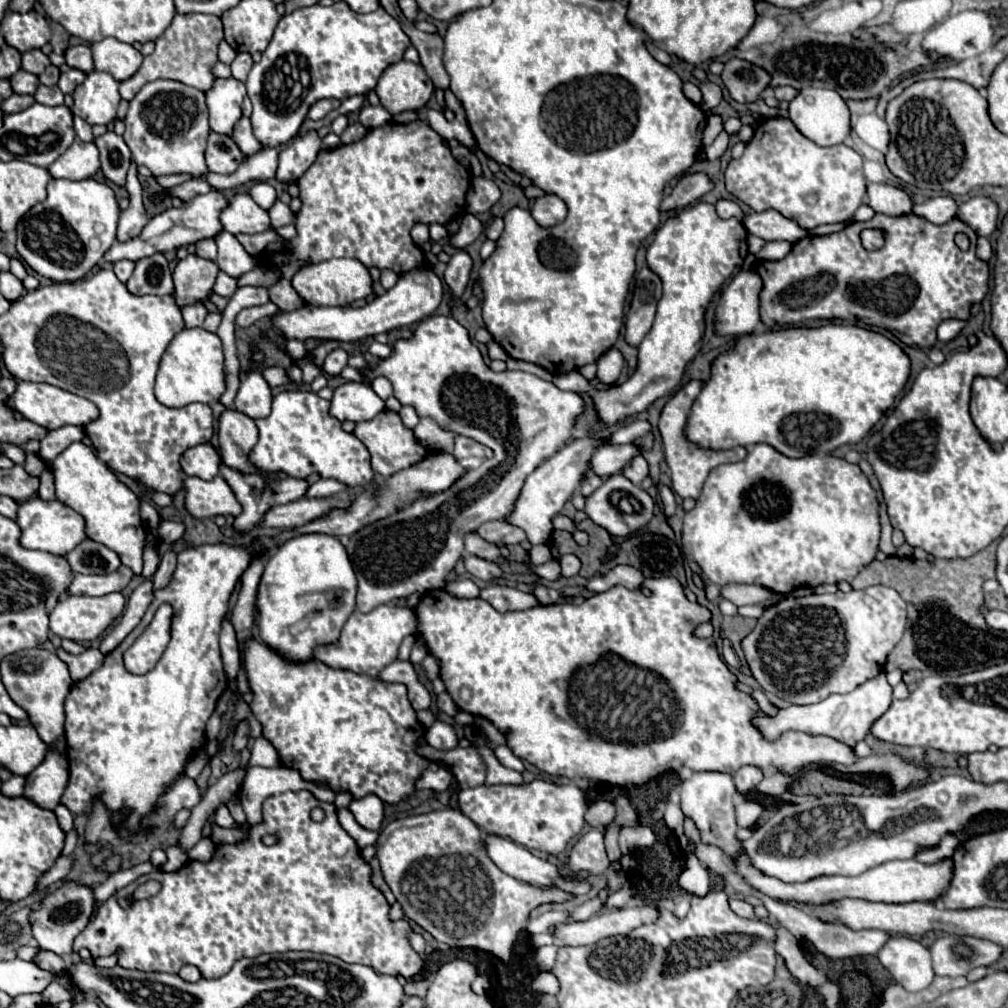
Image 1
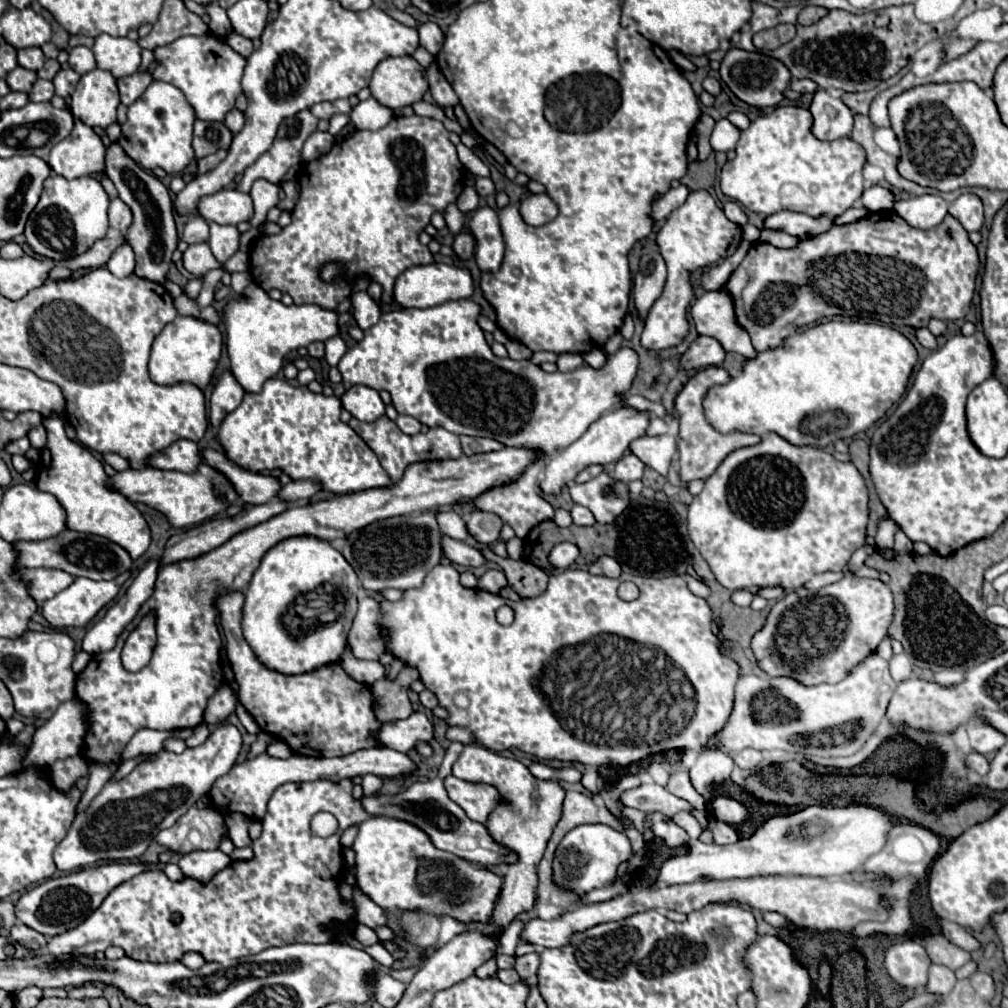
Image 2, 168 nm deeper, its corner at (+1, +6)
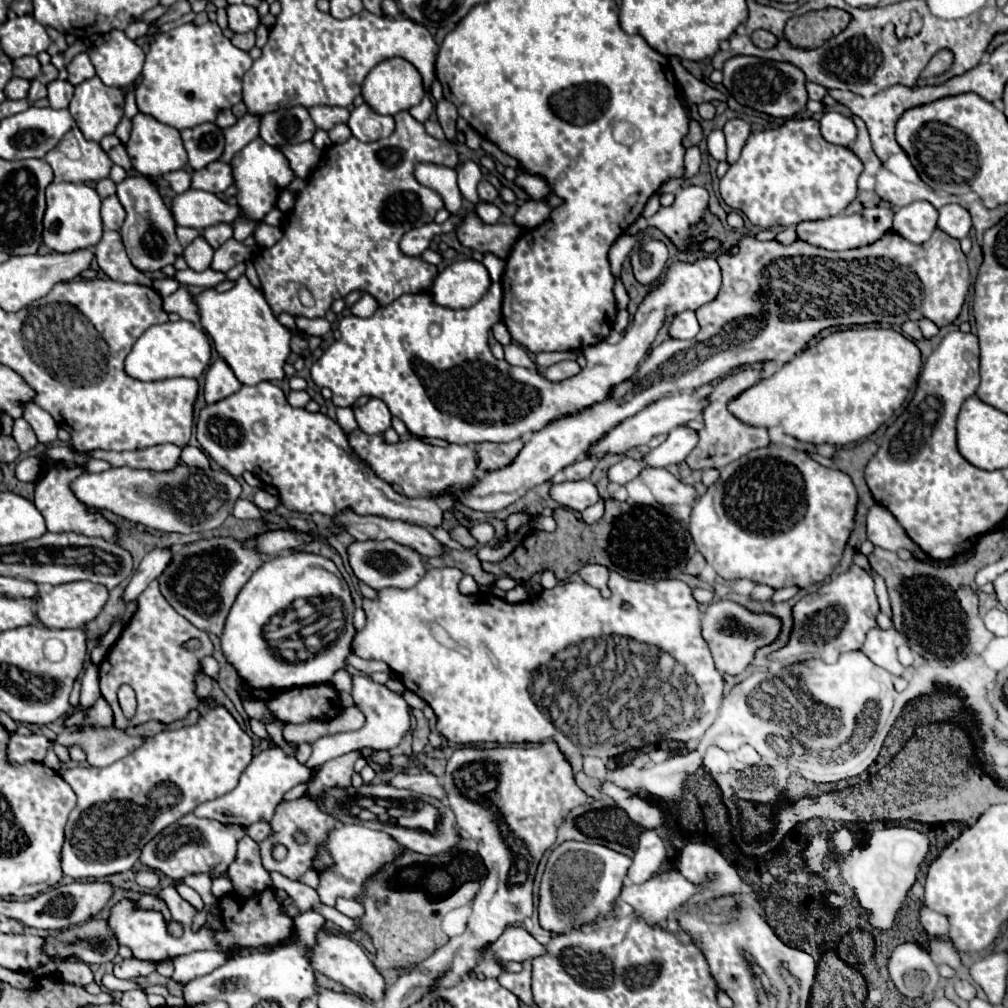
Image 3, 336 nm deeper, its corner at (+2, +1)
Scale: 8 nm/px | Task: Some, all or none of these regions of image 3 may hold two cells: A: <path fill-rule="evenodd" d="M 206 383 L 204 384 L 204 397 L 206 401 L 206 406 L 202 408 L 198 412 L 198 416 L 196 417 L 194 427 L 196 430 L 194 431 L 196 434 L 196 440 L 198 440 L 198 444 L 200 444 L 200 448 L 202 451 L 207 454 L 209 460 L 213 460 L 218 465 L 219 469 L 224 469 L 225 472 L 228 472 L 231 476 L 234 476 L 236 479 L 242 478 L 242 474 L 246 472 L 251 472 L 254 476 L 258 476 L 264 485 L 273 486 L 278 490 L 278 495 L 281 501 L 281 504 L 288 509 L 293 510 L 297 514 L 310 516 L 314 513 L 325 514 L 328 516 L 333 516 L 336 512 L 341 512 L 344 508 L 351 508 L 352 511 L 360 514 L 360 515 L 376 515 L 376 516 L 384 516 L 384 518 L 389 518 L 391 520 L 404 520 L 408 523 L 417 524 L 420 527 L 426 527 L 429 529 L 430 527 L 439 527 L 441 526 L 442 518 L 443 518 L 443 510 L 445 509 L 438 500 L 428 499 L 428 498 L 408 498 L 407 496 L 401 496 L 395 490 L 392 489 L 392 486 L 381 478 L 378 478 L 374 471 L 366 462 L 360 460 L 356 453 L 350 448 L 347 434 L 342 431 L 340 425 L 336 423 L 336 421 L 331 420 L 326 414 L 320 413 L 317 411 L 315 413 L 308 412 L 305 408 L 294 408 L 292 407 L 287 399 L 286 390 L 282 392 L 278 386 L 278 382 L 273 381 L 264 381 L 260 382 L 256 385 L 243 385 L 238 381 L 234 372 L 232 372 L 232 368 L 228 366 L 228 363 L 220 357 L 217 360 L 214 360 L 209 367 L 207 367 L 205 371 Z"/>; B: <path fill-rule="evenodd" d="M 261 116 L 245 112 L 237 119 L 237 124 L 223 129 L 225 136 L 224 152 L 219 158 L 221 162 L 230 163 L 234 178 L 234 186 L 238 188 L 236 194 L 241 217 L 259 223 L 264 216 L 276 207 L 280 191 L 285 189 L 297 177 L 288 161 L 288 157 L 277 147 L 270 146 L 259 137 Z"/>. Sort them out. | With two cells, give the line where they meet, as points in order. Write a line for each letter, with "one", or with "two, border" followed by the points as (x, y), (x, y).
A: two, border (243, 385), (222, 399), (218, 399), (213, 403), (206, 403)
B: two, border (258, 137), (248, 141), (231, 158), (230, 162)

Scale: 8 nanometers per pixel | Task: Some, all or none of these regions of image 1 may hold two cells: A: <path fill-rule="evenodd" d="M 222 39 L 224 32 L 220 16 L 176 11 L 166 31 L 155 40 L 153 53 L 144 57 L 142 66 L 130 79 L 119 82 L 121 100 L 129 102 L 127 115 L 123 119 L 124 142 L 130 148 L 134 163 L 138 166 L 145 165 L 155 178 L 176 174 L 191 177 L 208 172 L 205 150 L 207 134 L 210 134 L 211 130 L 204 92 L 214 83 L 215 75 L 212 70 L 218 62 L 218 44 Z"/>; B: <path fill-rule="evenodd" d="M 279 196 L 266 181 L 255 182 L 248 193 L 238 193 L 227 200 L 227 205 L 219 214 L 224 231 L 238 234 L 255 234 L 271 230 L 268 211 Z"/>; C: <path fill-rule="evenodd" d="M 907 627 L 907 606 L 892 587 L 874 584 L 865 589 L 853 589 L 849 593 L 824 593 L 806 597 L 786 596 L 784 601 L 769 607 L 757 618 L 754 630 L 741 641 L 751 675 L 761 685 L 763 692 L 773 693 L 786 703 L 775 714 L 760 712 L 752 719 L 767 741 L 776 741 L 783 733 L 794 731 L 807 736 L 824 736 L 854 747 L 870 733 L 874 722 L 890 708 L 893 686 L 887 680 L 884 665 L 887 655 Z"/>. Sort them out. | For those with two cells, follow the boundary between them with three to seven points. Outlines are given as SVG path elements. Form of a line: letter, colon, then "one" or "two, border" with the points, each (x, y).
A: two, border (203, 92), (179, 80), (161, 77), (148, 82), (128, 101)
B: two, border (248, 192), (249, 196), (267, 212)
C: two, border (883, 670), (858, 684), (849, 692), (833, 693), (817, 702), (787, 705)

